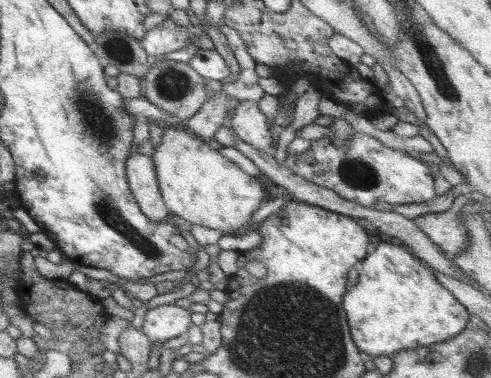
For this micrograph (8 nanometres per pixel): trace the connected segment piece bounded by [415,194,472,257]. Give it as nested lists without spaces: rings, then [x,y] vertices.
[[[469,194],[455,197],[454,204],[445,212],[430,212],[416,216],[415,223],[449,257],[467,245],[467,230],[459,218],[464,205],[472,203]]]

